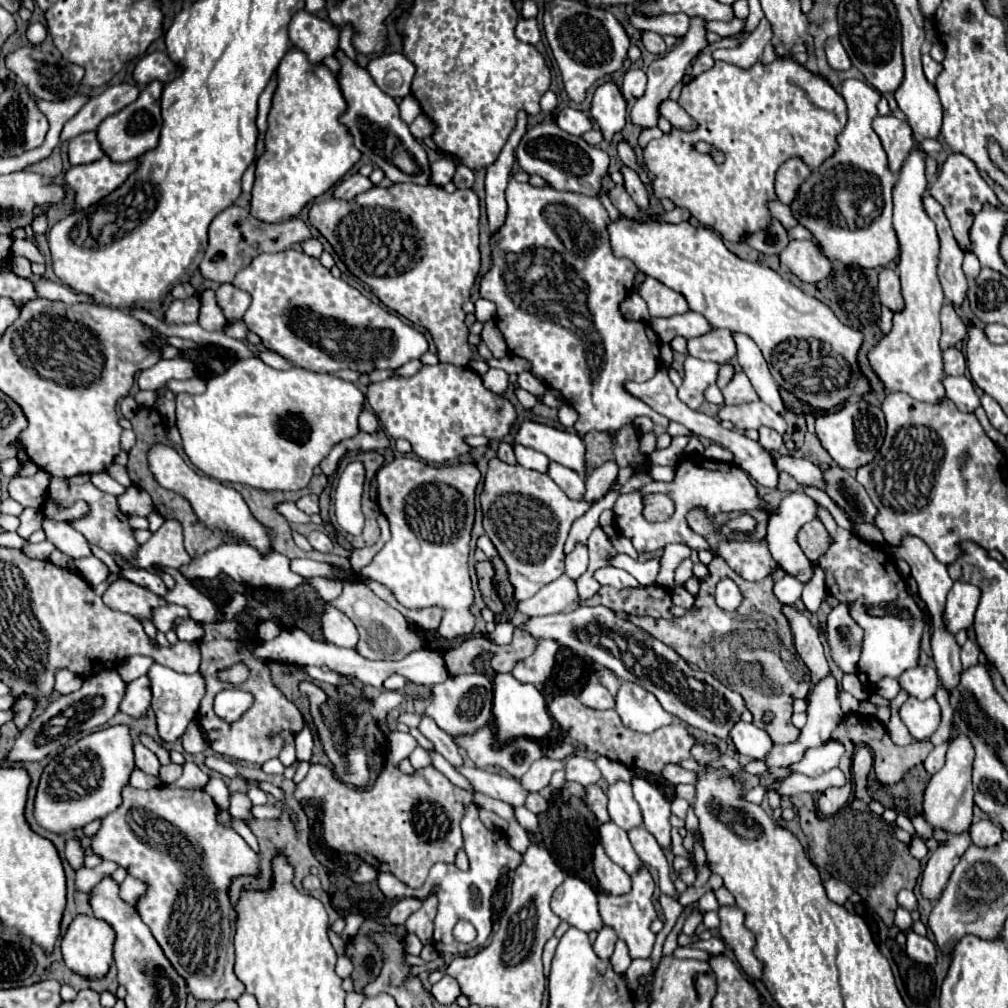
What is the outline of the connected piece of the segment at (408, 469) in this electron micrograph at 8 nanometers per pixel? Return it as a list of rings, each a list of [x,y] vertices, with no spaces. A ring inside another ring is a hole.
[[[396,457],[376,473],[378,481],[378,507],[390,521],[392,539],[376,553],[372,563],[360,571],[344,571],[336,565],[292,559],[292,571],[302,577],[326,579],[374,579],[386,585],[400,605],[408,609],[440,607],[444,611],[438,633],[444,639],[454,639],[472,633],[476,625],[470,607],[474,603],[474,589],[468,571],[470,535],[474,527],[474,495],[480,483],[480,471],[474,463],[454,467],[428,467],[424,461],[410,457]],[[438,483],[438,485],[430,485]]]

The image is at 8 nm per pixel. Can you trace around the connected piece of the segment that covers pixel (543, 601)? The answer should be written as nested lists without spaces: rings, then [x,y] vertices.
[[[562,575],[560,579],[544,585],[534,597],[520,601],[518,611],[528,617],[552,615],[552,613],[562,613],[576,601],[578,601],[576,581],[570,579],[568,575]]]

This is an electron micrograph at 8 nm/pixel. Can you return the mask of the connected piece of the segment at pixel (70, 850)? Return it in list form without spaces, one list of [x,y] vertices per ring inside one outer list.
[[[70,839],[70,841],[66,843],[66,859],[68,859],[68,863],[72,865],[74,871],[82,869],[82,865],[84,865],[84,853],[82,853],[80,841]]]

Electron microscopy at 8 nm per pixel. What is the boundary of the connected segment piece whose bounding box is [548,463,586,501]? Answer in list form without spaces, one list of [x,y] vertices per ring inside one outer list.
[[[552,463],[552,467],[548,467],[548,475],[570,499],[574,499],[574,501],[584,499],[586,485],[584,485],[584,479],[580,479],[580,475],[576,475],[576,471],[568,471],[568,467],[560,467],[558,463]]]

